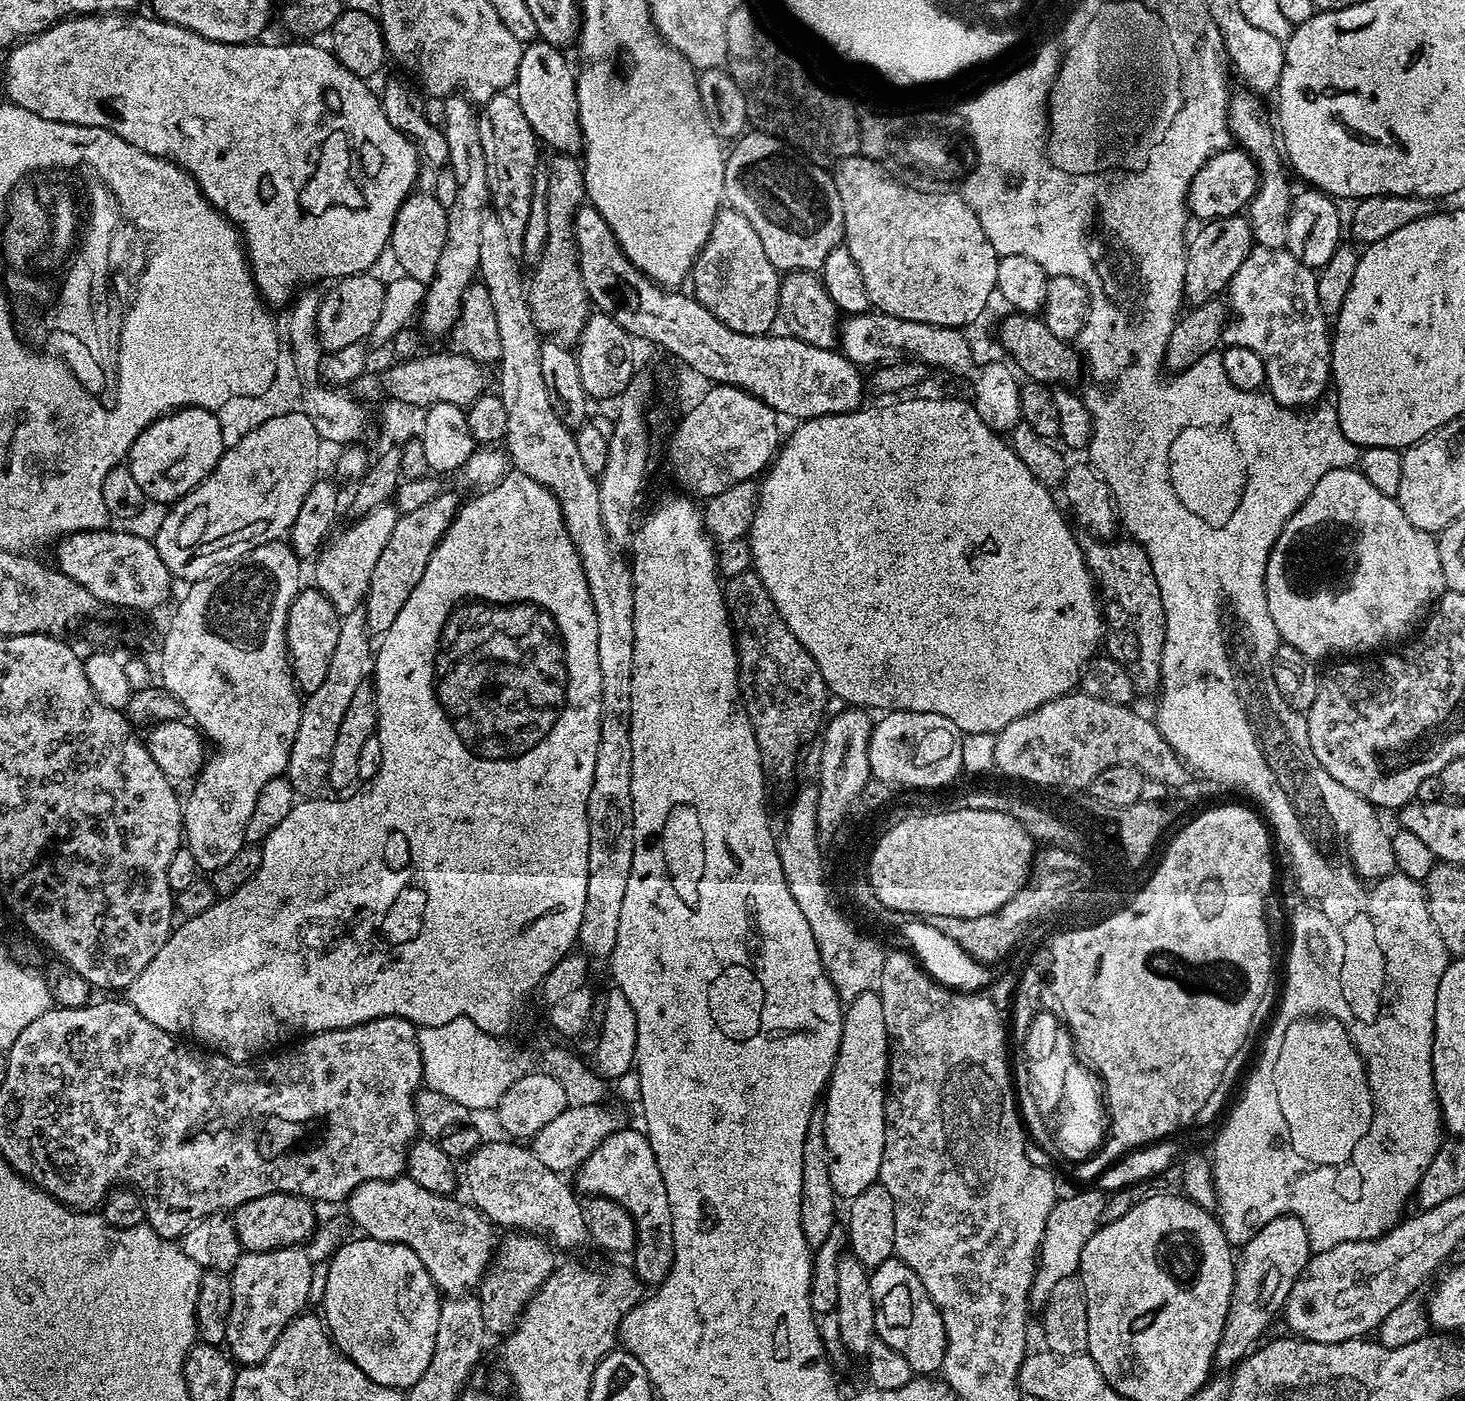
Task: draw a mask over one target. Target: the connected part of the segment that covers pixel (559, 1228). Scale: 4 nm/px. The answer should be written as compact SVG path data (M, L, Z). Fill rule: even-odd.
M518 1142L481 1143L465 1159L471 1203L492 1221L510 1230L545 1236L557 1249L574 1250L588 1244L587 1215L573 1187Z

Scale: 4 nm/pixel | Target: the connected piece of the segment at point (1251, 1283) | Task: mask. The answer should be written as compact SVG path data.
M1296 1216L1274 1218L1266 1222L1254 1238L1244 1241L1234 1260L1236 1273L1230 1310L1226 1314L1226 1326L1222 1326L1222 1338L1214 1361L1217 1369L1233 1369L1261 1343L1260 1335L1271 1326L1275 1316L1277 1319L1281 1315L1286 1298L1311 1255L1313 1251L1308 1245L1306 1228Z

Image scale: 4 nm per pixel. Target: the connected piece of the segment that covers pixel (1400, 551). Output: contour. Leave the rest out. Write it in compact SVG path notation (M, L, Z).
M1356 468L1330 470L1330 474L1325 474L1323 478L1318 478L1318 486L1314 486L1310 498L1306 498L1304 505L1288 519L1282 534L1276 540L1274 547L1272 547L1272 553L1268 559L1266 578L1264 579L1266 602L1270 606L1270 618L1274 618L1274 626L1278 630L1281 641L1294 646L1294 650L1298 650L1313 662L1320 662L1323 656L1348 658L1351 657L1348 656L1351 652L1372 654L1375 653L1372 652L1375 648L1384 650L1389 646L1399 645L1396 644L1399 640L1405 639L1404 641L1407 641L1421 627L1425 617L1431 613L1434 602L1439 600L1446 591L1444 579L1442 578L1442 562L1438 562L1436 541L1437 537L1433 533L1418 530L1418 526L1414 526L1410 522L1410 518L1406 518L1406 514L1402 514L1400 505L1396 503L1393 497L1382 494L1379 490L1374 490L1374 486L1370 486L1370 482L1366 482L1364 475Z

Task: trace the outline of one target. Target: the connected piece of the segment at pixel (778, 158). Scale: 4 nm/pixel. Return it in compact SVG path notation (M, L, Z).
M745 131L744 135L731 145L732 152L730 148L724 162L724 200L727 207L742 214L742 218L750 222L750 227L758 233L758 239L766 250L766 258L770 258L777 272L819 273L830 252L841 247L844 239L842 198L836 189L833 173L827 172L820 165L823 163L817 162L787 139L771 131L752 131Z

